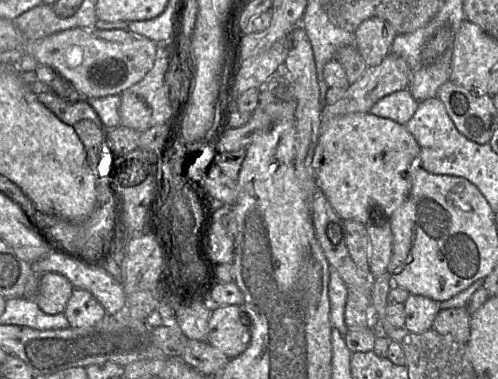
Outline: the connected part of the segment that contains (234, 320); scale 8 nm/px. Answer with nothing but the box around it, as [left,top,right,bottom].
[207,305,250,359]

